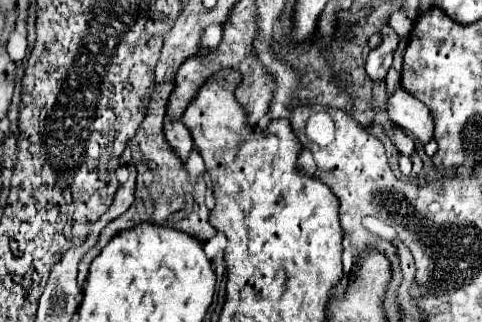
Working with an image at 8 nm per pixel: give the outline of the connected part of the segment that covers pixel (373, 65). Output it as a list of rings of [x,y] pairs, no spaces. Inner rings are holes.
[[[383,25],[381,33],[383,33],[383,43],[369,53],[367,65],[365,65],[367,75],[373,81],[379,81],[379,83],[387,77],[387,69],[391,67],[393,53],[397,49],[397,35],[395,35],[395,31],[389,25]]]

